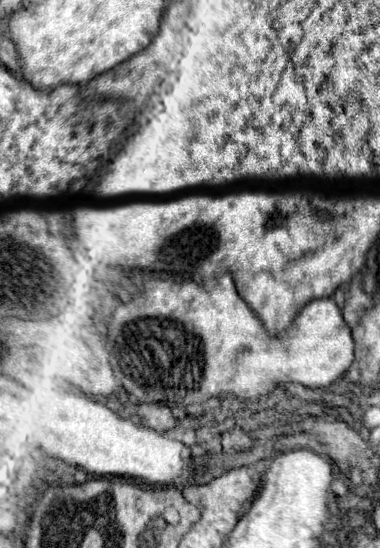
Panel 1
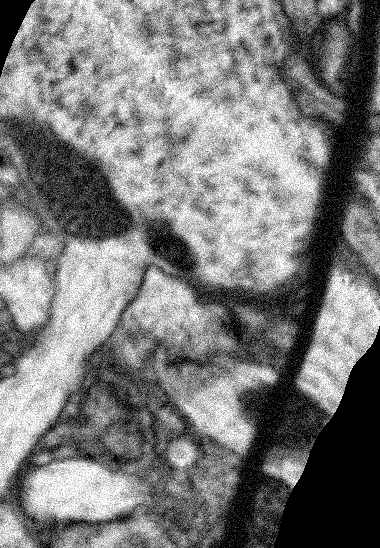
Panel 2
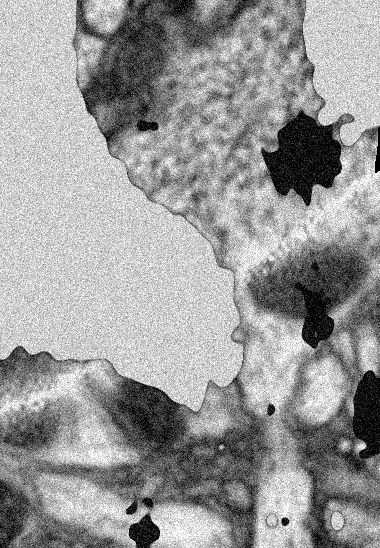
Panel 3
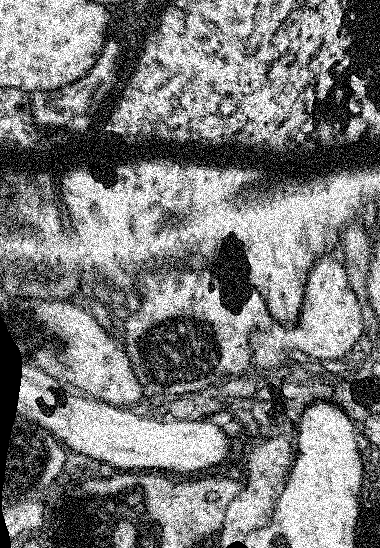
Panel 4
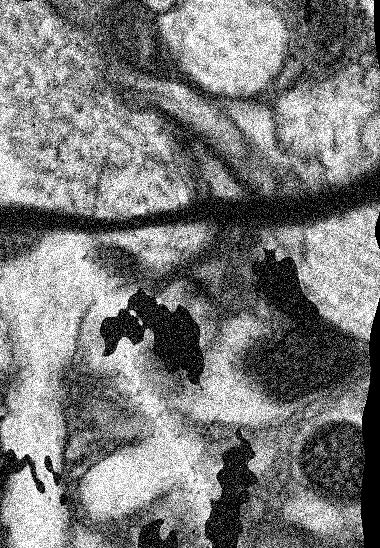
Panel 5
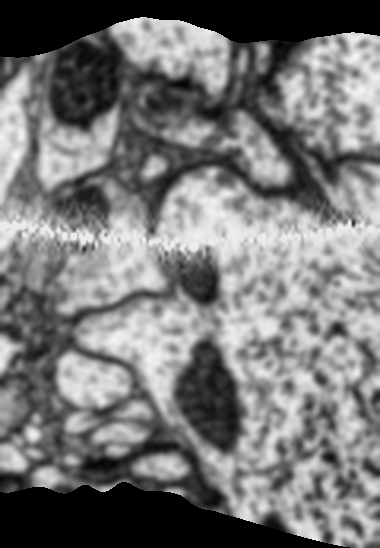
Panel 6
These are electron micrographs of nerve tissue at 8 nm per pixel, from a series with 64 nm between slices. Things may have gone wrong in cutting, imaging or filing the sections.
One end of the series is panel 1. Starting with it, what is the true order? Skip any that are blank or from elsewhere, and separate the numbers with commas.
1, 4, 6, 3, 5, 2

